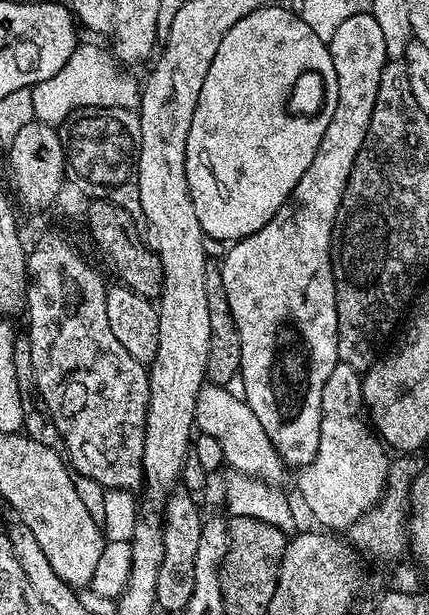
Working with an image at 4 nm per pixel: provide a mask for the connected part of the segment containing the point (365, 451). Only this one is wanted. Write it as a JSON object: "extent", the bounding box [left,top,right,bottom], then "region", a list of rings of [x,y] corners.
{"extent":[297,416,390,532],"region":[[[323,416],[316,458],[297,473],[307,508],[321,527],[334,532],[349,529],[378,503],[385,491],[390,461],[387,449],[371,427],[361,420],[355,416]]]}

